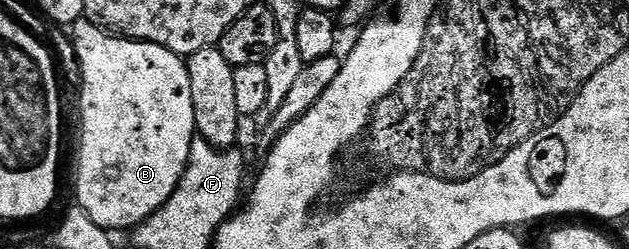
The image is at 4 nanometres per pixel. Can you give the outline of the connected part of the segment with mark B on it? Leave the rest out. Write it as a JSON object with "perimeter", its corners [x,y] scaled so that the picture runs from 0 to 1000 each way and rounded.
{"perimeter":[[[135,68],[114,96],[114,124],[118,221],[130,249],[130,562],[124,574],[121,815],[167,928],[205,932],[273,791],[299,663],[312,530],[296,237],[246,173],[189,149]]]}

